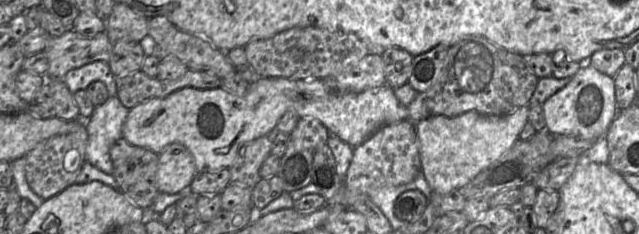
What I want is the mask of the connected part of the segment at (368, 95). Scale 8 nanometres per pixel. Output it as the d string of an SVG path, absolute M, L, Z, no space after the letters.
M261 77L249 85L243 96L236 96L222 89L196 89L185 87L169 94L152 98L129 110L122 128L123 138L135 147L149 149L160 154L167 146L179 143L191 153L197 172L210 172L229 169L236 160L240 149L259 137L266 136L282 115L295 111L299 117L310 116L318 119L330 132L340 140L355 148L366 141L374 132L384 125L408 120L407 107L395 96L394 90L387 85L368 89L358 93L336 93L329 89L322 79L293 80L280 77Z

